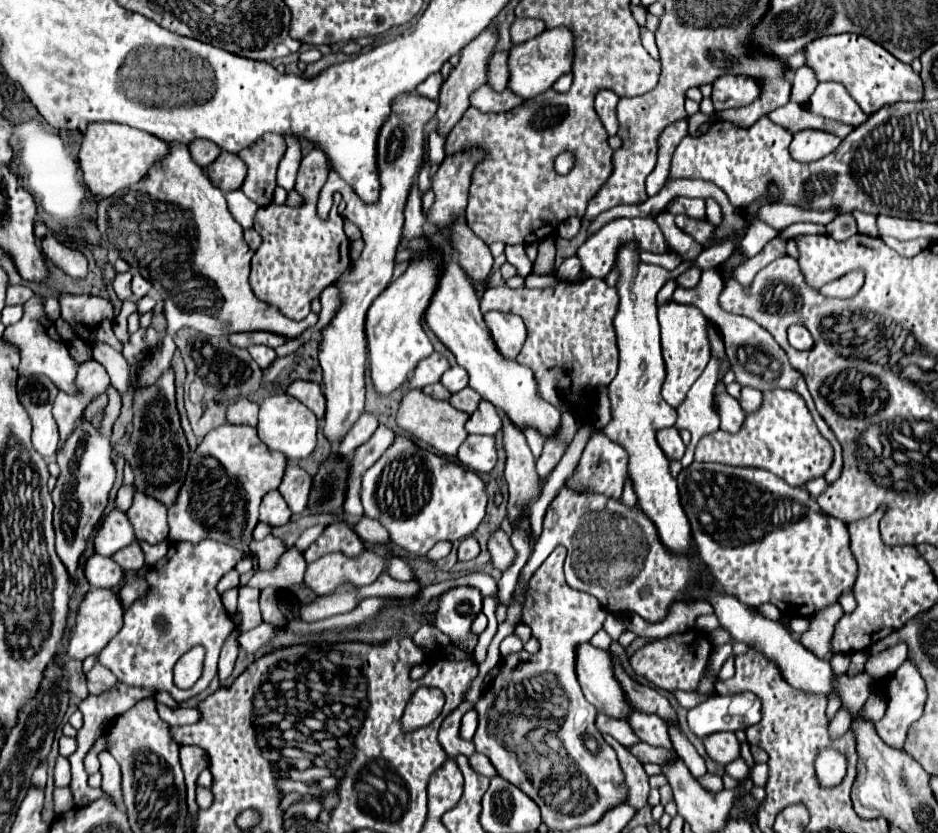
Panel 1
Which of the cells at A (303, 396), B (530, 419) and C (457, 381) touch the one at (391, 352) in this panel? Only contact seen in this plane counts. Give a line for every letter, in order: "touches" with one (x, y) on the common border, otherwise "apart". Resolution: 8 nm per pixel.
A: apart
B: touches (434, 290)
C: apart

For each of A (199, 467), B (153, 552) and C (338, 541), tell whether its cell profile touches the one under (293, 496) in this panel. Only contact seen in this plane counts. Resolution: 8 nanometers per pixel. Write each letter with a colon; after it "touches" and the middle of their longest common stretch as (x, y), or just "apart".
A: touches (283, 475)
B: apart
C: apart

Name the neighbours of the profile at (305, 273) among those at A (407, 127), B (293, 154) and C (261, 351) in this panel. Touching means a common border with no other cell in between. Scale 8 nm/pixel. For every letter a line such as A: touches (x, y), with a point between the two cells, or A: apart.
A: touches (332, 202)
B: touches (296, 173)
C: apart

